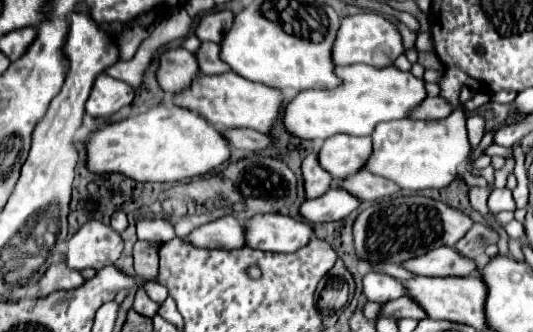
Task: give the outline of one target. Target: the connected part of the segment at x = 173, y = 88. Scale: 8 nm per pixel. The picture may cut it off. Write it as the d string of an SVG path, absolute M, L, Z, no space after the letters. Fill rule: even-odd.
M176 48L176 50L166 50L160 56L158 82L168 96L174 96L176 92L184 92L186 88L190 88L190 84L198 76L200 76L198 60L192 52Z

